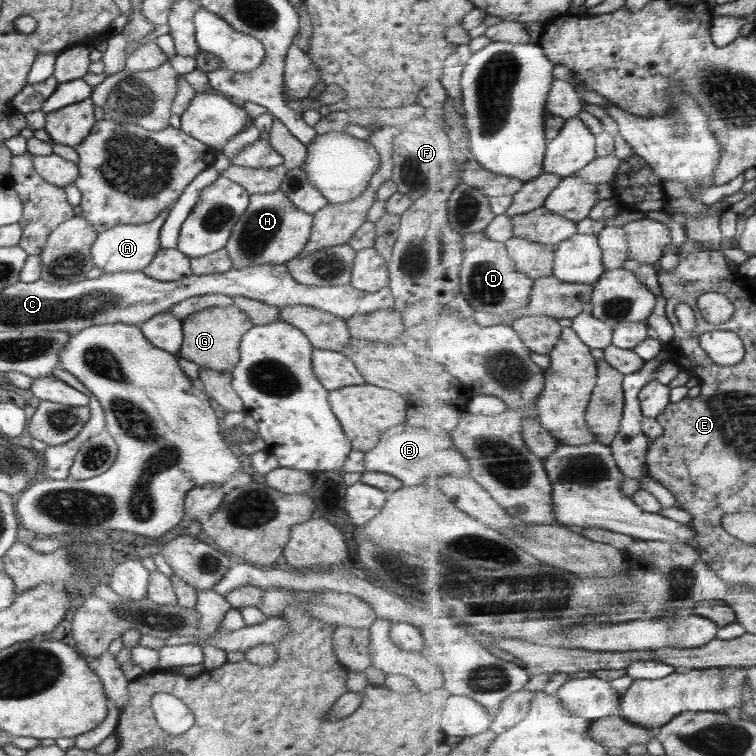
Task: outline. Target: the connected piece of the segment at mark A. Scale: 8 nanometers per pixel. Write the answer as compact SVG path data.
M166 211L144 224L116 225L98 233L96 240L90 246L90 256L93 264L104 273L143 272L152 262L155 254L160 250L160 230L166 220Z

